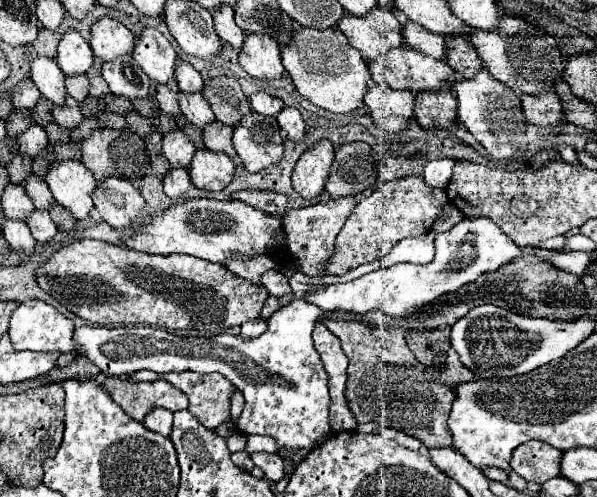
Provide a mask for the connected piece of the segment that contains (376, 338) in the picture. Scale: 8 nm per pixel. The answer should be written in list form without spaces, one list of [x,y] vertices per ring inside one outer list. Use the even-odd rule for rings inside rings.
[[[323,322],[339,340],[349,358],[345,396],[357,422],[377,422],[415,436],[427,448],[451,446],[447,416],[455,400],[451,386],[425,378],[425,366],[407,348],[399,328],[379,330],[359,322]]]

